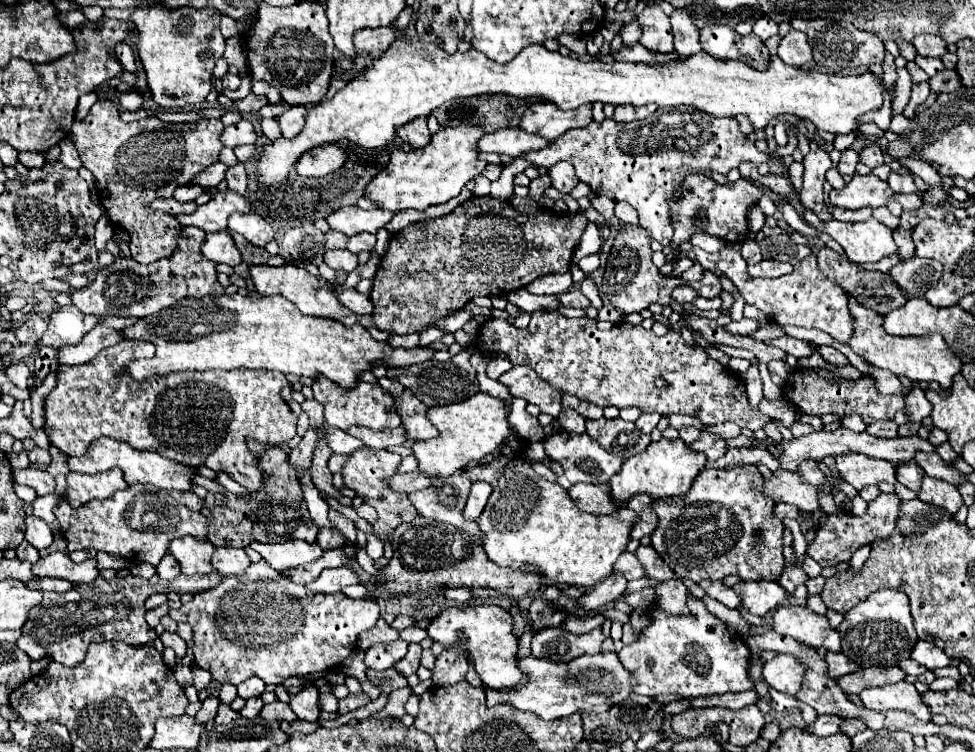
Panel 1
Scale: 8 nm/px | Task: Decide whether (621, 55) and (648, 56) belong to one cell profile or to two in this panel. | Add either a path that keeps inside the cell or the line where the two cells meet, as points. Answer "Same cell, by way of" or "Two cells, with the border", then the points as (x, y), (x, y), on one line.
Same cell, by way of (635, 56)

